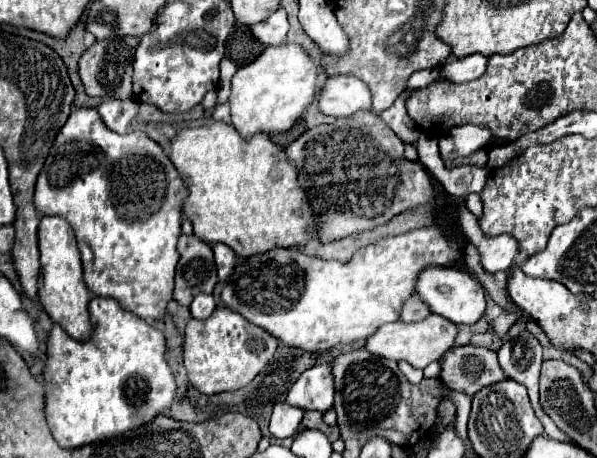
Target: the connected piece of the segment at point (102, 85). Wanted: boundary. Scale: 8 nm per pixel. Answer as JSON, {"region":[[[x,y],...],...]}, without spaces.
{"region":[[[110,36],[106,40],[96,40],[80,58],[80,78],[84,82],[88,96],[102,98],[132,98],[132,62],[134,50],[138,46],[136,36]]]}

